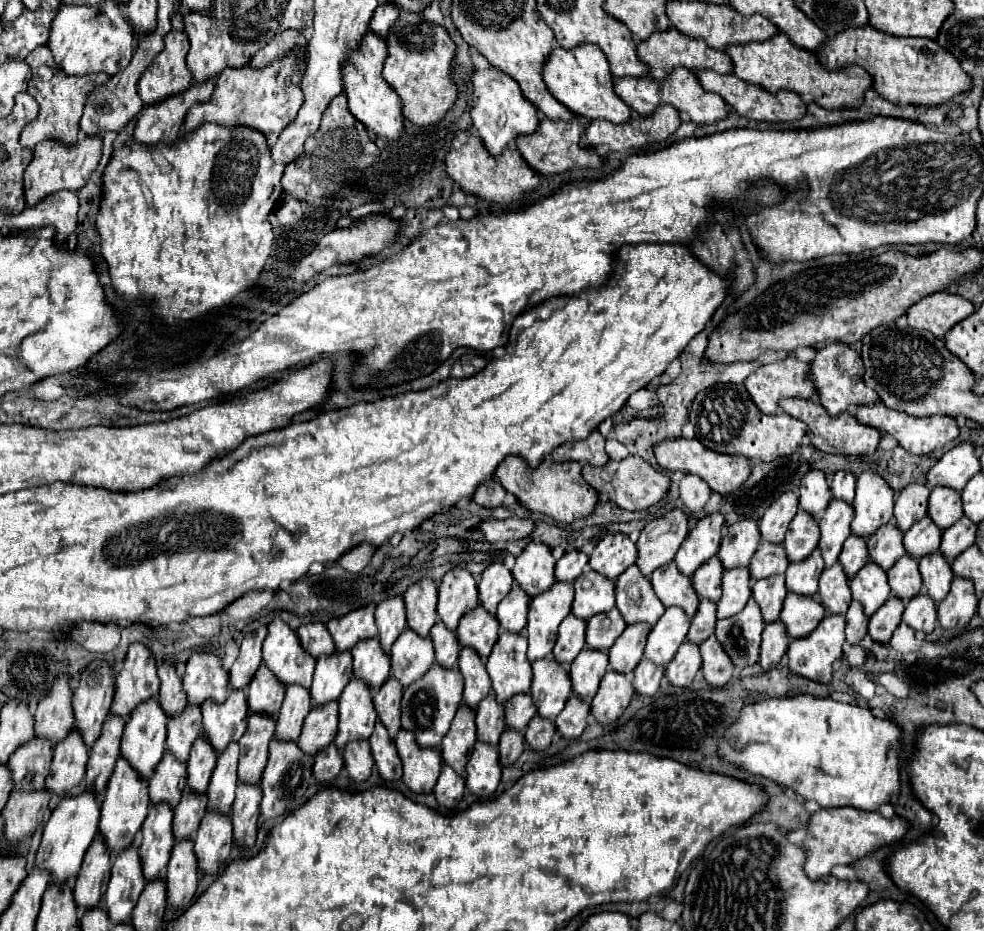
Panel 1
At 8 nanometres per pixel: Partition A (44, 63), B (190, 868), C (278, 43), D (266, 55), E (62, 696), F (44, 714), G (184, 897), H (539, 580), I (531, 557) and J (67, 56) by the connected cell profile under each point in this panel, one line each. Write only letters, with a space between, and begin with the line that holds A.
A
B G
C D
E F
H I
J

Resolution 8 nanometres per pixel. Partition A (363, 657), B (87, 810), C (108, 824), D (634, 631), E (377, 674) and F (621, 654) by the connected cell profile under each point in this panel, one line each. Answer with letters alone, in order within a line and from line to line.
A E
B
C
D F

